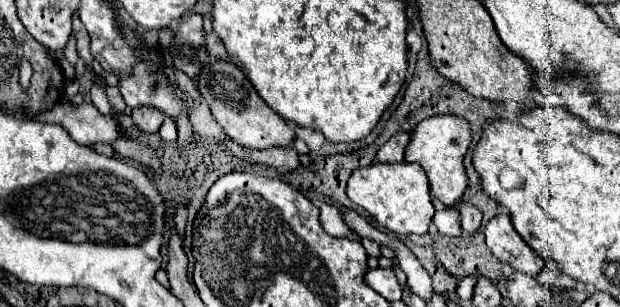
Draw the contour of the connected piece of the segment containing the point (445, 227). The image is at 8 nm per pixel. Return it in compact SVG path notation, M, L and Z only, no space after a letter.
M445 207L443 211L437 211L433 217L433 223L437 225L437 229L443 235L451 235L451 237L461 237L463 229L459 225L459 213L455 207Z

